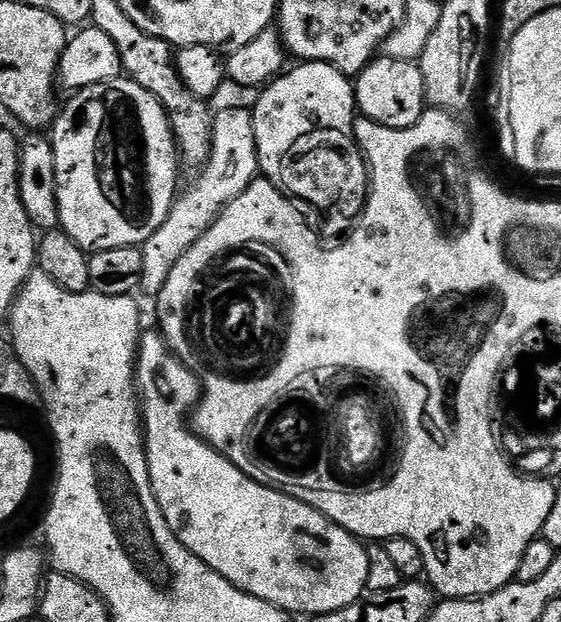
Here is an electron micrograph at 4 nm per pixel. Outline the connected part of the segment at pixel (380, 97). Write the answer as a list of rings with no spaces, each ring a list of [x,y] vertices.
[[[377,57],[355,76],[354,90],[359,114],[369,123],[407,132],[415,128],[426,113],[426,85],[416,61]]]

